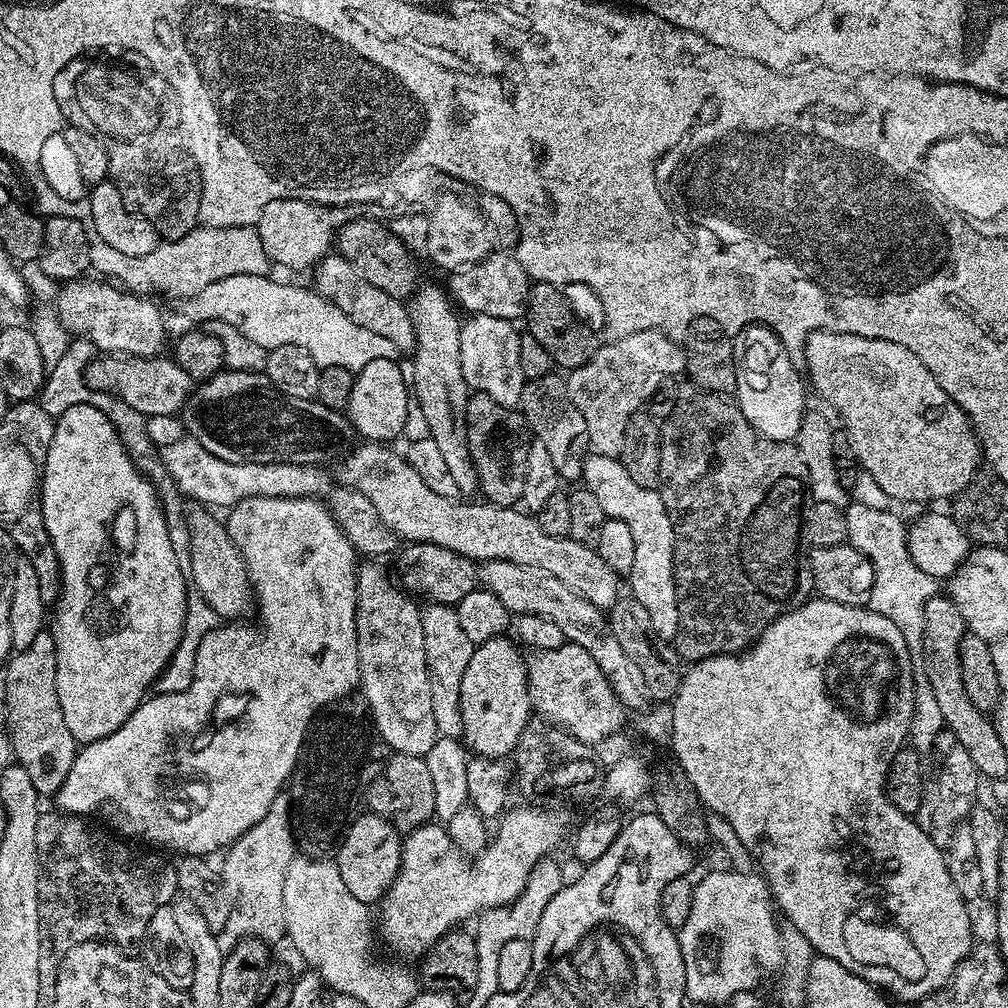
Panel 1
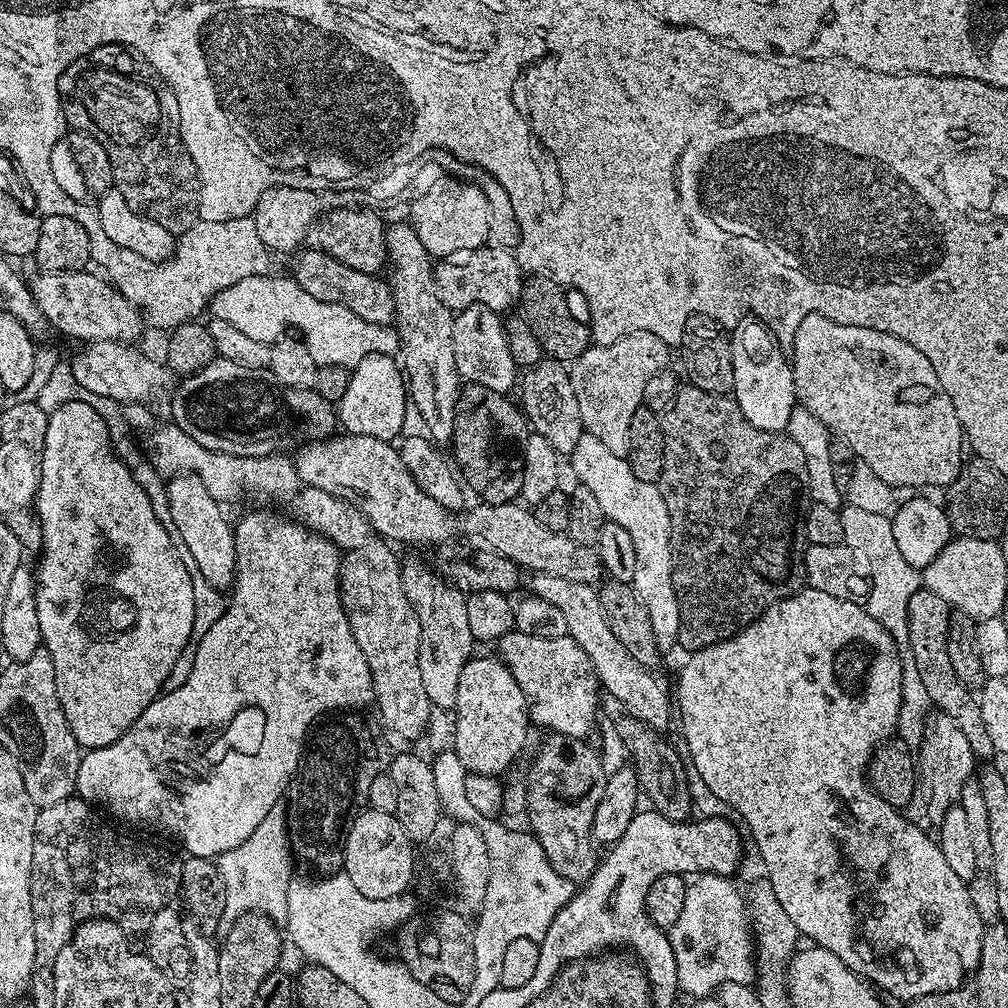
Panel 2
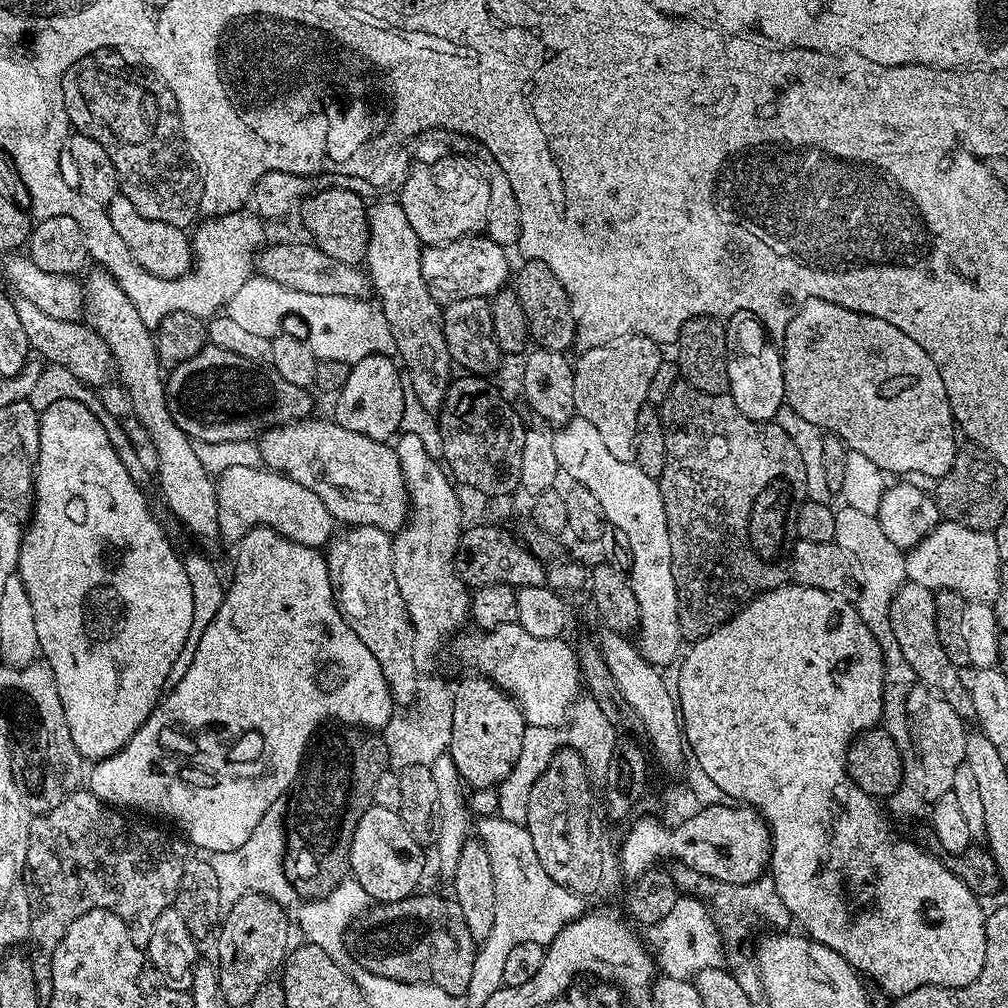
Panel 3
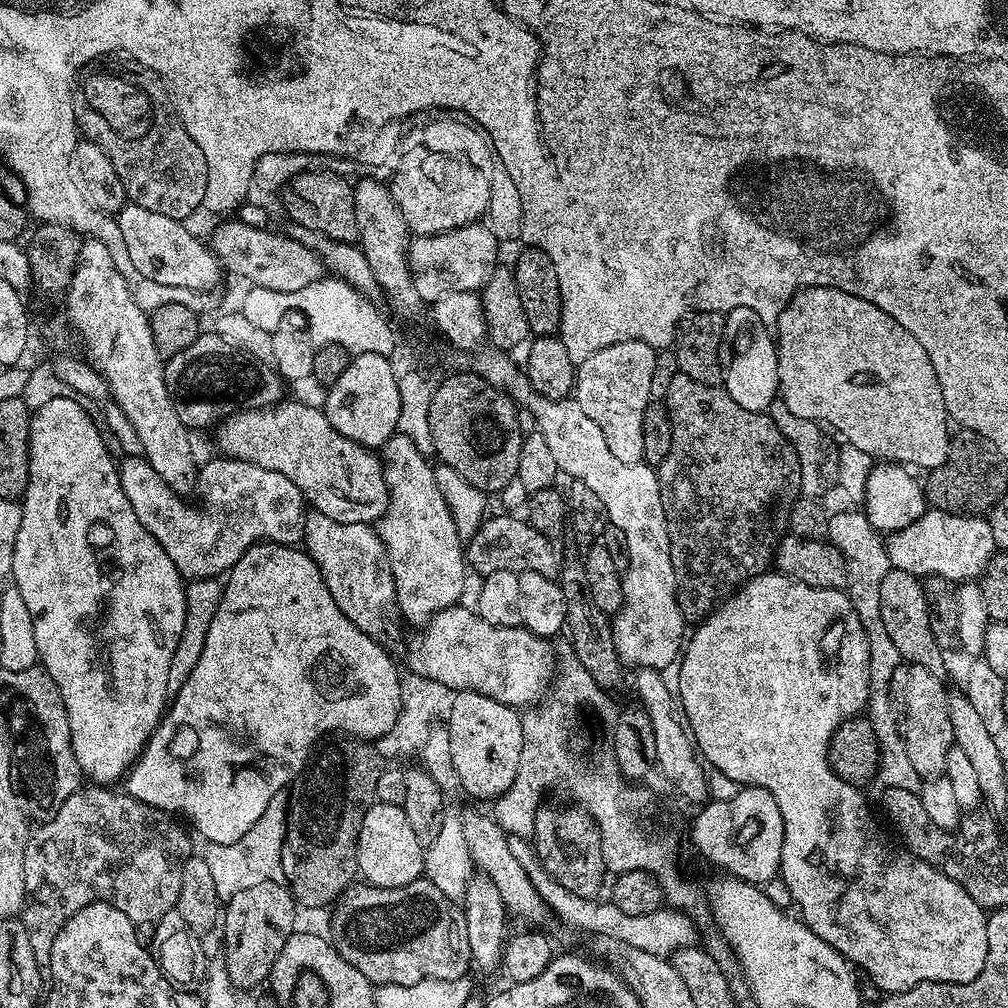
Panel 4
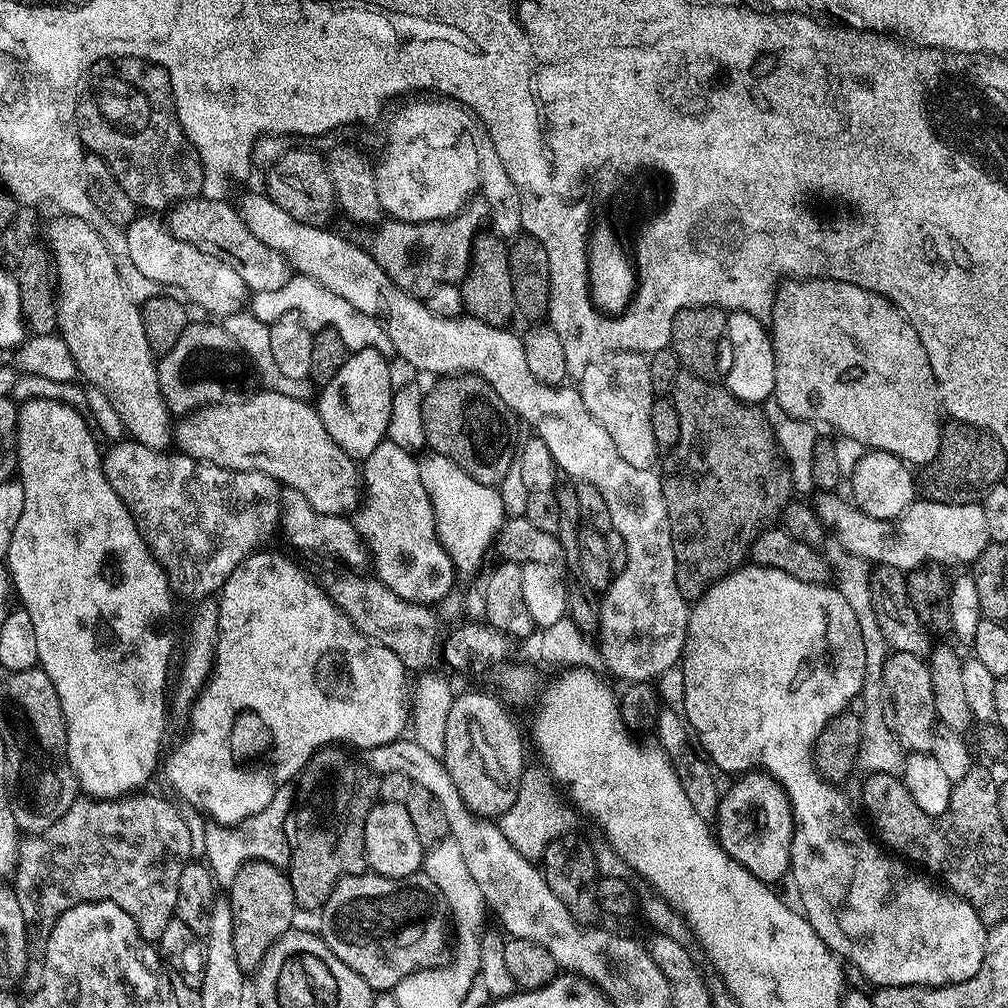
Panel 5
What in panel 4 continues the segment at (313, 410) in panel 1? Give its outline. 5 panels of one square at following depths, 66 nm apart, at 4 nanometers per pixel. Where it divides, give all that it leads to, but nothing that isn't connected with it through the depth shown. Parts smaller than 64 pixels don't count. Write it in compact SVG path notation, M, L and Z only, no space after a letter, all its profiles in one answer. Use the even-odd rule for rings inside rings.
M212 330L201 331L200 336L194 338L190 346L186 346L186 350L174 354L164 365L164 385L170 394L174 414L182 418L182 422L189 430L208 427L211 429L219 425L221 420L227 416L233 416L236 412L272 407L281 399L280 384L282 385L281 377L271 367L261 366L251 358L245 359L237 348L230 346L230 342L222 342L222 338L218 338Z

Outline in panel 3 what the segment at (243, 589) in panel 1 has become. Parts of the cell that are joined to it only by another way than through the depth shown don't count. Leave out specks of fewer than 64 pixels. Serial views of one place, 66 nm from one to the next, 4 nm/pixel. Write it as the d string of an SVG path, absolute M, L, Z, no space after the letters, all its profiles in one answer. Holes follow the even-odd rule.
M107 270L95 271L96 272L92 273L89 271L87 273L87 276L89 275L88 281L85 279L82 284L84 290L84 312L86 313L86 320L90 327L92 327L92 329L94 329L97 334L99 334L99 336L101 336L101 338L106 342L106 346L112 355L115 375L117 377L120 375L120 377L118 377L119 383L127 388L130 394L130 399L133 403L133 416L135 416L138 422L142 422L142 426L148 432L150 448L154 453L154 468L156 460L156 468L158 471L160 471L160 492L162 495L164 495L164 500L166 503L168 503L169 510L172 511L173 514L176 515L177 518L180 519L181 522L193 532L194 535L201 536L201 538L204 540L212 540L214 538L217 539L217 537L220 536L220 527L218 526L218 502L216 501L216 485L210 479L210 473L204 468L202 462L199 460L199 454L197 449L194 447L193 441L190 439L190 437L188 437L187 434L183 432L181 428L177 426L177 424L174 422L174 418L170 414L170 410L168 409L168 394L166 391L166 376L162 371L160 359L156 356L156 341L154 339L153 333L150 331L150 329L143 325L142 319L138 316L138 310L134 308L134 303L130 302L130 298L128 298L126 294L123 293L122 286L118 284L111 273L109 273Z

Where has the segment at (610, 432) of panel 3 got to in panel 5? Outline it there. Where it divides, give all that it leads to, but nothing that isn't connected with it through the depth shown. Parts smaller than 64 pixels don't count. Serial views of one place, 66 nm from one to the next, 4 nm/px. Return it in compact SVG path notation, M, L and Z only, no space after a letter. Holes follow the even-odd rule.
M613 350L597 356L579 373L578 391L586 410L606 429L606 434L618 446L618 454L630 462L630 466L652 468L658 449L654 434L650 431L650 406L654 393L650 386L648 356L643 352Z

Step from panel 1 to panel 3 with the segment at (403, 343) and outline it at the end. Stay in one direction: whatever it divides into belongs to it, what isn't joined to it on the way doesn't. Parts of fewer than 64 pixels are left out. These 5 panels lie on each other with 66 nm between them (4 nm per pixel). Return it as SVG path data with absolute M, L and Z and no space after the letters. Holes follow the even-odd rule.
M311 242L270 244L261 247L255 257L255 267L259 275L270 278L290 290L298 290L306 294L345 296L355 300L369 295L367 292L370 292L370 281L357 265L338 262L338 258L330 258L330 254L326 254Z

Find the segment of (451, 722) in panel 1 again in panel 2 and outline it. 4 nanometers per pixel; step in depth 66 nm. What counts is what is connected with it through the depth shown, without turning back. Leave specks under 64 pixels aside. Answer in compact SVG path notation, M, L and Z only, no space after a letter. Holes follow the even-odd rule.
M405 559L400 566L400 577L406 590L406 598L410 598L418 614L418 670L422 673L422 686L426 686L428 701L436 710L455 709L458 678L462 674L462 666L466 666L466 662L474 655L470 622L466 619L468 596L445 582L431 563L423 564L420 560Z

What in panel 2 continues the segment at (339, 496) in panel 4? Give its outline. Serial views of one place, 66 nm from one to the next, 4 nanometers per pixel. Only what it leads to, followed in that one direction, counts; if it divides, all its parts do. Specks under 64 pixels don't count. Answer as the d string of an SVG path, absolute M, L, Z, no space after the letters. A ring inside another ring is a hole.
M333 434L326 440L311 440L295 449L294 461L301 485L326 490L326 494L334 494L342 500L349 500L356 505L368 519L368 525L377 537L388 542L405 540L408 544L432 544L439 546L449 543L452 535L460 528L460 516L455 512L447 512L444 505L434 502L414 482L410 470L406 470L406 462L402 462L400 449L395 443L370 438L369 436L353 436L351 434Z

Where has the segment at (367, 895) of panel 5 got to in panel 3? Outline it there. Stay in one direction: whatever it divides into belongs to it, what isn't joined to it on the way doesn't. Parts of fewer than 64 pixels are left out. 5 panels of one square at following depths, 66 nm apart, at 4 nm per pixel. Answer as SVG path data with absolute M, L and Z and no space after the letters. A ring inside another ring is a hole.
M413 894L402 898L398 902L390 902L389 904L373 903L363 914L351 921L350 927L346 932L346 948L354 959L360 963L359 967L366 972L372 972L375 976L381 976L387 980L400 980L403 984L433 984L442 990L446 990L451 996L464 996L467 986L470 983L470 974L473 973L474 960L478 951L478 944L472 940L470 930L467 929L466 921L462 916L455 900L447 896L420 896L421 894Z

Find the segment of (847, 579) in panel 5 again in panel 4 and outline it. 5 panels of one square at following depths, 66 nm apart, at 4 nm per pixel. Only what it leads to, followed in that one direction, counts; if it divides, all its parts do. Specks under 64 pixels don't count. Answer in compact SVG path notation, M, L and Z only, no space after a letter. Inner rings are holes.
M856 510L856 512L835 512L833 511L828 518L828 534L826 537L828 543L832 544L841 552L841 554L846 558L846 562L848 563L848 587L846 589L848 597L852 600L852 605L854 606L854 610L858 614L858 618L862 622L862 626L866 630L866 638L868 639L868 645L870 646L870 686L872 687L868 692L868 707L866 709L866 718L870 722L870 726L874 726L874 738L878 738L878 742L880 743L880 771L878 773L879 783L884 783L883 787L885 789L890 788L901 788L902 790L910 790L911 792L916 792L917 789L921 787L922 780L921 777L914 770L914 762L910 762L910 754L906 754L906 746L904 745L904 739L902 738L902 734L900 733L900 721L898 719L897 713L894 711L894 701L892 698L892 679L894 678L894 672L896 668L901 664L900 655L898 654L898 650L894 646L893 640L890 639L890 634L886 630L886 625L880 620L880 587L882 586L882 578L886 578L886 574L888 573L888 569L890 567L890 563L888 560L888 549L886 547L886 540L881 533L876 531L876 527L869 522L868 517L864 515L863 511Z

